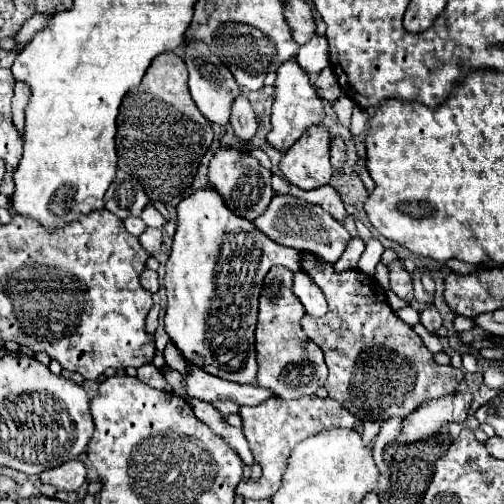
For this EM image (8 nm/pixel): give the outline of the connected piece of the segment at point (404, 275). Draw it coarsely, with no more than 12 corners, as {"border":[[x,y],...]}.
{"border":[[399,261],[387,265],[391,289],[413,299],[413,281]]}

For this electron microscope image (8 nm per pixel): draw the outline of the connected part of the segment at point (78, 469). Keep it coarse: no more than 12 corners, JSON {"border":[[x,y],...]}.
{"border":[[73,459],[43,471],[41,481],[57,491],[77,491],[87,481],[87,467]]}

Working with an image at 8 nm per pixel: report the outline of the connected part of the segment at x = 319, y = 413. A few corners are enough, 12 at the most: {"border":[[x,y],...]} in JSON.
{"border":[[317,395],[239,407],[259,481],[243,499],[269,499],[293,447],[325,429],[363,423]]}

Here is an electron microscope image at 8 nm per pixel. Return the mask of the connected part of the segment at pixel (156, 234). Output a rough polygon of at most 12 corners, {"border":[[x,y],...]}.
{"border":[[145,229],[141,245],[153,255],[163,243],[161,229]]}

